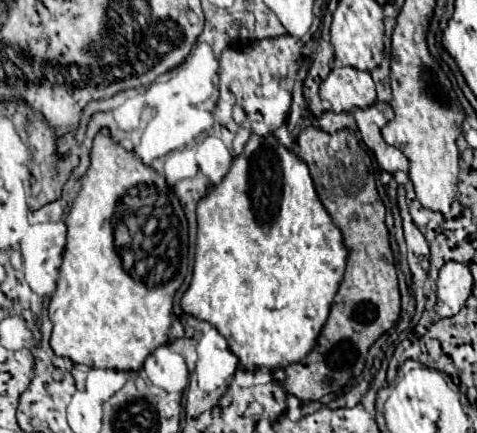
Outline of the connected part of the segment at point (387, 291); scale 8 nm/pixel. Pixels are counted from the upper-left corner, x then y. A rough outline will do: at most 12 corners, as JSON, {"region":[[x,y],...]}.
{"region":[[351,129],[299,133],[349,251],[315,347],[285,367],[315,401],[361,375],[401,297],[371,155]]}

